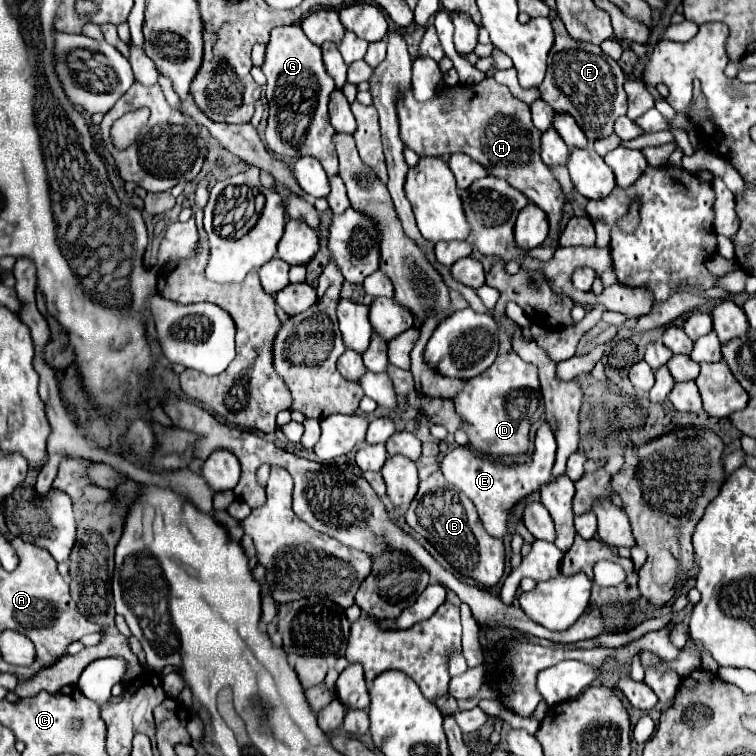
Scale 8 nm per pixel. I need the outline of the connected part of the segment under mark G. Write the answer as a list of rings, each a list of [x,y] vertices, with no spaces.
[[[300,24],[274,28],[270,34],[266,60],[262,66],[268,84],[266,98],[270,106],[270,118],[266,128],[268,146],[282,156],[300,158],[314,156],[320,160],[328,176],[338,176],[338,156],[332,136],[336,134],[328,120],[328,100],[334,90],[332,78],[326,74],[320,46],[310,42]]]

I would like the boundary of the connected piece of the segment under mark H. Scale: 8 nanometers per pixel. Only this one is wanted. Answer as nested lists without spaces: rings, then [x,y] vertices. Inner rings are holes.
[[[484,78],[476,86],[458,86],[458,94],[450,112],[442,112],[442,98],[436,96],[428,102],[414,100],[406,92],[398,100],[400,138],[418,156],[444,156],[462,152],[490,170],[492,176],[504,178],[516,190],[524,192],[528,200],[538,204],[550,220],[550,240],[558,242],[560,222],[564,214],[564,192],[554,180],[554,174],[540,158],[540,130],[532,124],[528,104],[510,94],[494,78]]]

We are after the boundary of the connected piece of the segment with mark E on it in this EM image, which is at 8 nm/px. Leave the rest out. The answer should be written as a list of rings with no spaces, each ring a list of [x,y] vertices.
[[[544,422],[536,430],[534,450],[526,458],[526,462],[508,466],[500,460],[492,460],[484,454],[476,454],[468,446],[456,446],[454,450],[448,450],[448,454],[444,456],[442,474],[448,480],[448,484],[460,488],[476,504],[476,510],[480,514],[480,520],[482,520],[486,532],[492,534],[494,538],[504,538],[508,534],[508,520],[510,520],[512,508],[520,500],[528,498],[530,494],[540,492],[540,488],[550,482],[554,458],[556,458],[556,438],[554,438],[554,432],[550,430],[550,426]]]

